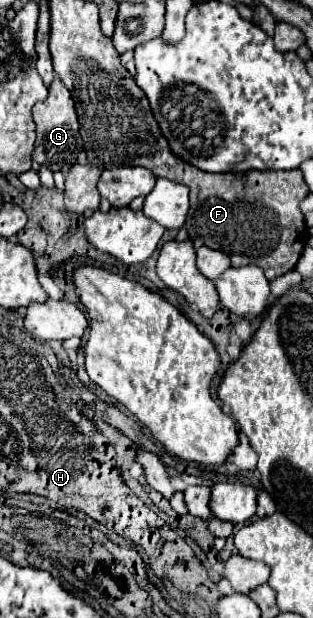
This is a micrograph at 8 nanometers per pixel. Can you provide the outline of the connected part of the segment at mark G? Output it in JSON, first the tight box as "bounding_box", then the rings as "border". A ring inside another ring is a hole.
{"bounding_box":[33,81,83,173],"border":[[[53,81],[49,85],[49,97],[33,107],[33,121],[37,125],[37,141],[35,141],[35,151],[33,151],[33,161],[39,165],[47,165],[53,173],[55,171],[65,171],[71,165],[77,163],[79,153],[83,151],[83,139],[79,135],[79,123],[73,107],[71,93],[61,85],[61,81]]]}

